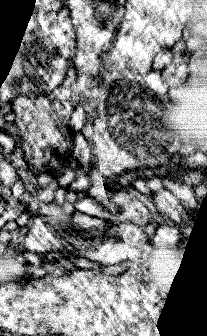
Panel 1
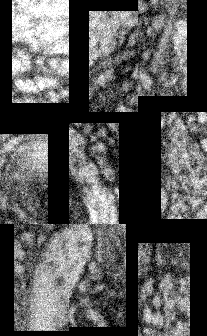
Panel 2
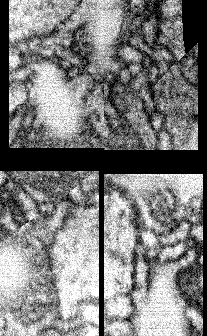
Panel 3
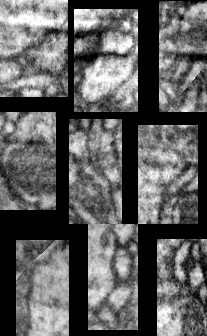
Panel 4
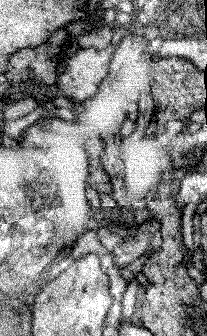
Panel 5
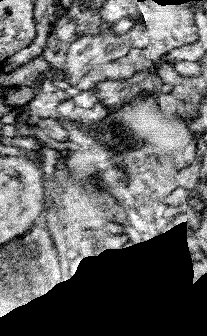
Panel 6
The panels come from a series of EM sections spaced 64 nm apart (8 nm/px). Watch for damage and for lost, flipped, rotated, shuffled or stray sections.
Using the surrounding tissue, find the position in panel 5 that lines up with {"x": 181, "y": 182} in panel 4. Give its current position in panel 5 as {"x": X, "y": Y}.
{"x": 172, "y": 194}

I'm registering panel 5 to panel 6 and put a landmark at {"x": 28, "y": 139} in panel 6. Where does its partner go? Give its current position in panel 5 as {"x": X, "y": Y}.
{"x": 112, "y": 263}

